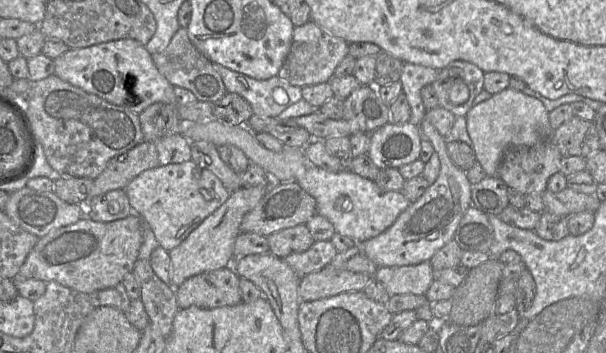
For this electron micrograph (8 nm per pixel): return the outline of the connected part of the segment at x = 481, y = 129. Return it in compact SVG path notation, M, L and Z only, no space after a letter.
M509 87L473 106L466 114L466 127L476 162L490 177L498 177L500 163L509 148L537 145L554 132L549 128L549 112L542 102Z

